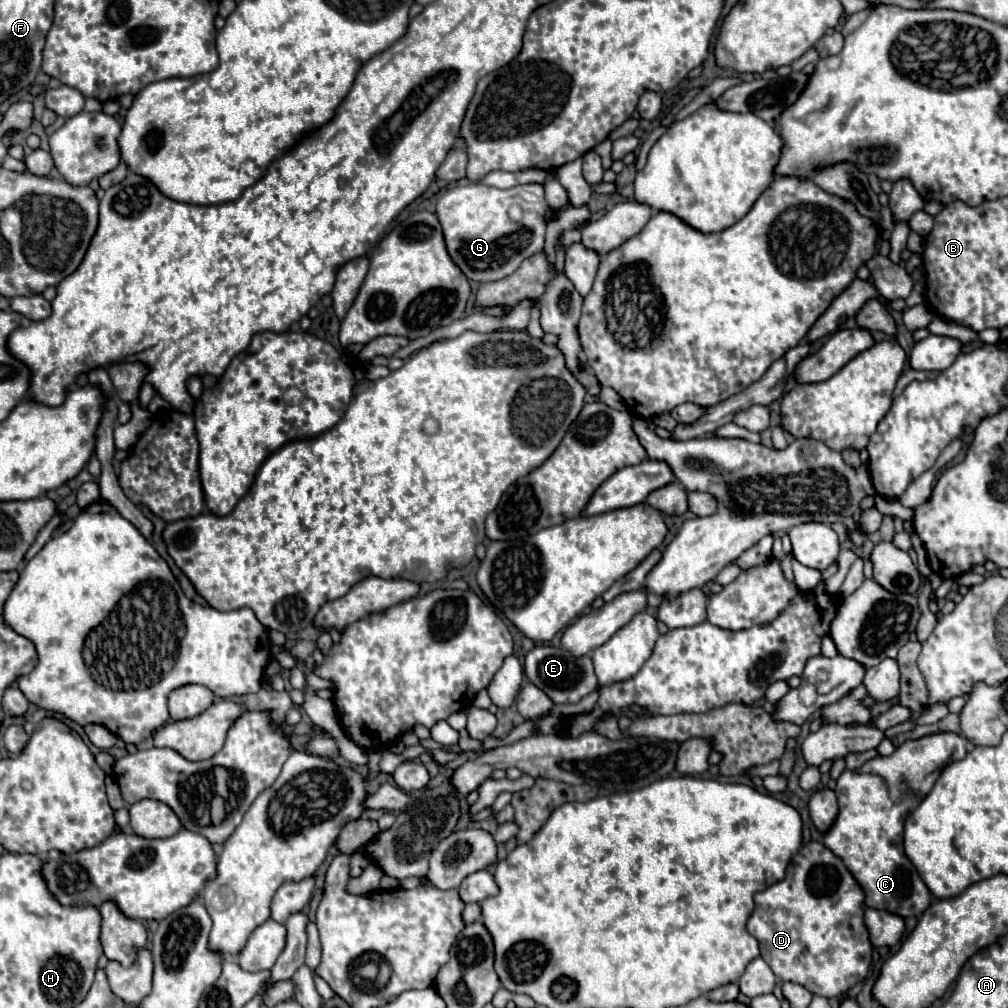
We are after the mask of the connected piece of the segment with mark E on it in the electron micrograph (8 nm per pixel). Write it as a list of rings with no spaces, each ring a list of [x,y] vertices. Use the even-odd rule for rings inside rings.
[[[535,646],[525,656],[525,676],[531,684],[543,690],[555,704],[577,704],[581,698],[597,690],[597,676],[589,656],[573,656],[561,646]]]

